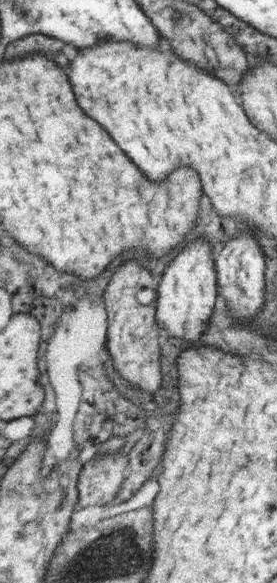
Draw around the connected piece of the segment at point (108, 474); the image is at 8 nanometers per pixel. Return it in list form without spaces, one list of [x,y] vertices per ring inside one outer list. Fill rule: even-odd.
[[[128,453],[100,454],[88,460],[77,482],[81,501],[78,510],[89,505],[109,505],[117,497],[124,481]]]

